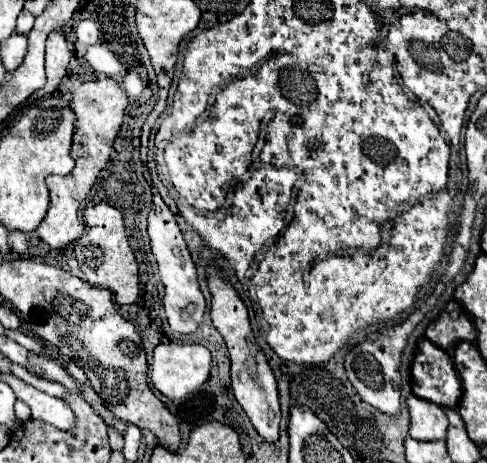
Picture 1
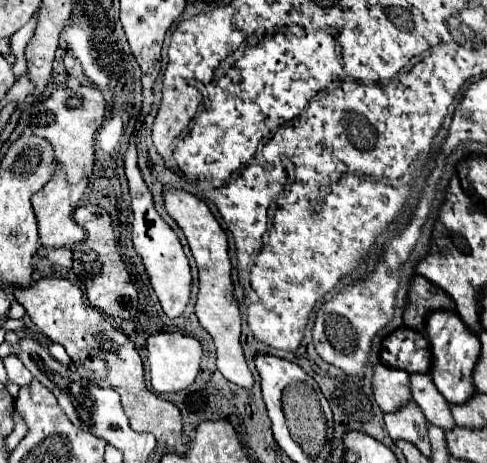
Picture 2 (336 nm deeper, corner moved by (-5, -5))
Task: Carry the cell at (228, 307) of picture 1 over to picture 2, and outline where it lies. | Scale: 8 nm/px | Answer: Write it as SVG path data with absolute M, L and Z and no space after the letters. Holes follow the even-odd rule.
M167 189L163 197L165 197L165 209L183 229L187 243L191 247L191 253L199 267L199 293L197 293L195 315L199 323L203 325L203 329L215 341L217 369L227 381L243 389L251 389L253 375L247 367L243 347L241 347L241 313L239 313L239 303L237 303L233 281L231 281L231 257L229 257L227 235L217 223L217 219L213 217L213 213L209 211L209 207L195 195L181 191L181 189Z

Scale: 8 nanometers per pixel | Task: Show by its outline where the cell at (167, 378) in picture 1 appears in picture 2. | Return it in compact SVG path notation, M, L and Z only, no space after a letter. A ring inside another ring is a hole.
M155 333L147 339L147 351L149 351L149 367L151 367L151 387L157 393L179 393L195 381L203 357L203 347L195 337L187 337L181 333Z

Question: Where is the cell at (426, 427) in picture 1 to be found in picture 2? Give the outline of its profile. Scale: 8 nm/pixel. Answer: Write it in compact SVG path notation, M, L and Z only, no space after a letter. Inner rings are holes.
M375 365L373 391L375 391L375 401L383 409L383 413L399 411L403 409L403 405L413 401L409 375L405 371L389 369L385 365Z

